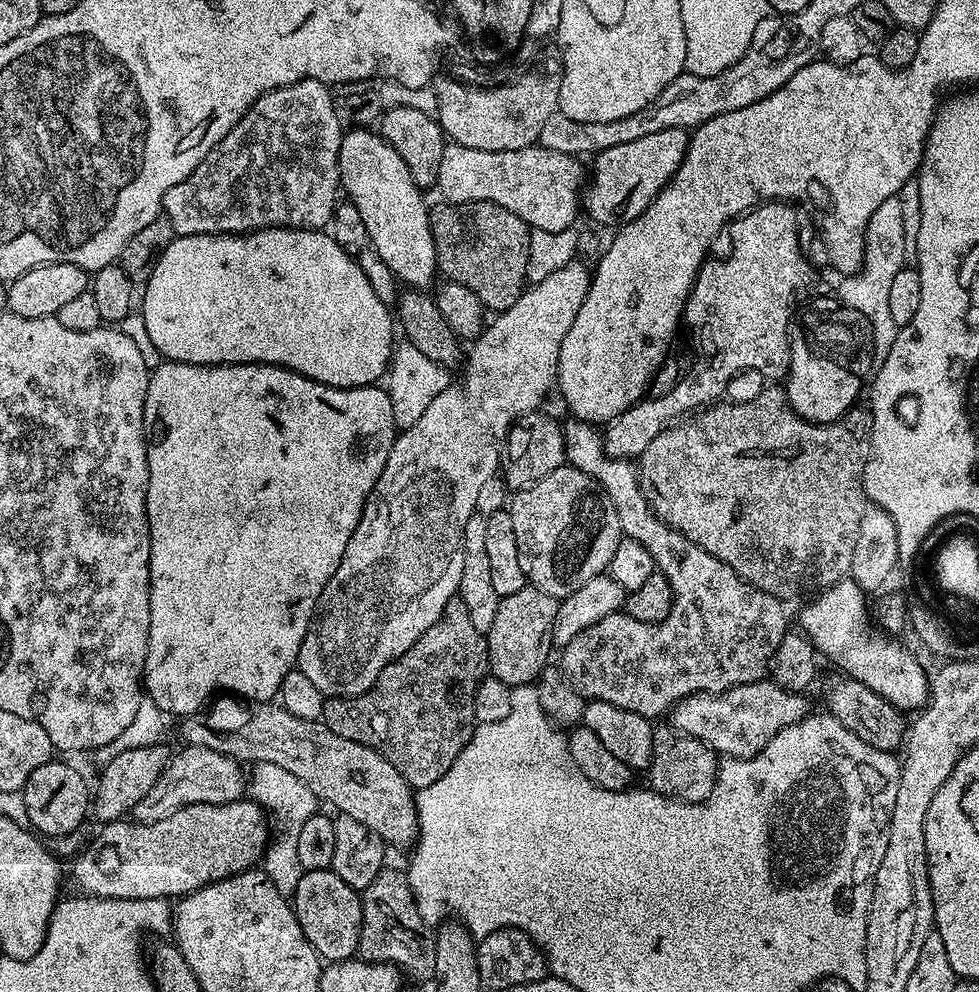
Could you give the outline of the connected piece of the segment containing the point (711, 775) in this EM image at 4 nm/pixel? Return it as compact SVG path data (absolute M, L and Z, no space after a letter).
M671 726L653 727L652 733L654 750L652 761L646 769L647 783L652 791L660 792L663 796L673 796L676 800L685 800L687 804L701 804L703 800L708 800L716 785L717 753L709 745L693 736L683 735Z

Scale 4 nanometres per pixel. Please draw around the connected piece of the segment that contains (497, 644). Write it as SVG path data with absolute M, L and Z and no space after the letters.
M526 586L518 590L518 594L503 597L494 626L490 626L486 634L491 675L509 686L539 681L541 670L549 667L548 655L554 652L552 635L557 614L557 597L546 594L541 588Z

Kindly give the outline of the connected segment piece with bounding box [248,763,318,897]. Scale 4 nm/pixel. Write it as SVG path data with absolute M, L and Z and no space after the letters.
M264 763L257 765L248 778L249 797L260 807L267 811L276 812L280 820L280 835L269 843L265 849L265 856L262 861L262 870L270 878L275 889L286 897L291 897L296 892L298 882L305 874L304 867L298 857L298 831L302 828L302 822L317 813L318 801L316 796L308 787L294 774L282 769L280 766L274 766L273 763Z

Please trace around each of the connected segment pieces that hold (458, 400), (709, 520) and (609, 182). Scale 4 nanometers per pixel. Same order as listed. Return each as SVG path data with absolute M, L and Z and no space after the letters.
M568 263L564 268L551 272L548 277L537 284L525 287L524 291L520 293L518 302L514 302L514 306L510 306L505 312L499 313L495 317L496 321L493 324L491 321L484 331L471 341L469 348L472 349L469 352L467 349L466 352L466 363L463 365L463 368L465 367L464 377L460 380L460 388L449 386L446 390L442 390L442 394L438 394L438 398L434 398L434 402L430 402L430 406L426 406L422 418L418 418L418 422L414 422L414 426L403 429L397 435L394 446L390 450L390 458L386 458L386 466L382 466L382 474L378 478L374 490L364 502L362 518L354 530L350 542L346 542L346 554L342 554L342 562L338 562L338 570L334 570L334 578L330 578L330 582L326 582L326 590L322 590L322 594L318 598L316 613L312 615L312 621L306 630L306 638L302 638L302 646L296 659L299 672L306 674L306 678L310 678L310 682L314 682L314 686L318 686L318 690L326 698L357 696L370 691L378 674L382 674L382 670L386 666L390 666L390 662L394 662L399 656L406 654L406 650L410 650L410 646L414 646L414 642L418 642L418 638L422 638L422 634L426 634L426 630L430 630L430 626L434 626L434 622L438 622L442 610L446 610L446 602L450 602L450 598L459 593L462 582L464 531L466 530L466 522L470 522L470 518L476 512L478 494L482 491L482 486L486 486L486 482L490 482L497 475L500 466L500 449L504 439L508 437L510 426L519 416L537 411L541 407L540 403L543 402L544 395L551 388L553 391L558 354L562 350L562 338L566 338L570 326L574 326L574 318L578 314L578 310L582 310L582 302L588 293L590 268L589 265L587 268L586 265L578 263Z
M768 386L757 400L752 400L749 404L716 404L713 408L707 408L696 414L701 416L693 415L689 424L677 422L662 434L658 434L658 438L654 438L654 442L650 442L650 446L646 446L644 453L638 457L640 491L654 510L657 520L678 530L690 542L694 542L714 558L726 562L726 566L733 568L745 582L766 594L776 596L781 602L788 602L791 596L807 597L809 594L819 593L831 584L845 579L852 570L854 545L858 542L858 526L862 526L866 507L864 467L868 461L870 447L869 413L851 410L828 424L814 424L802 419L791 408L785 389L780 386Z
M671 128L670 130L658 130L658 134L646 134L637 138L634 142L625 142L622 146L613 146L610 150L597 152L590 164L590 179L582 192L582 208L596 224L613 224L619 226L629 224L670 182L670 178L682 166L684 155L688 153L690 136L683 128Z

